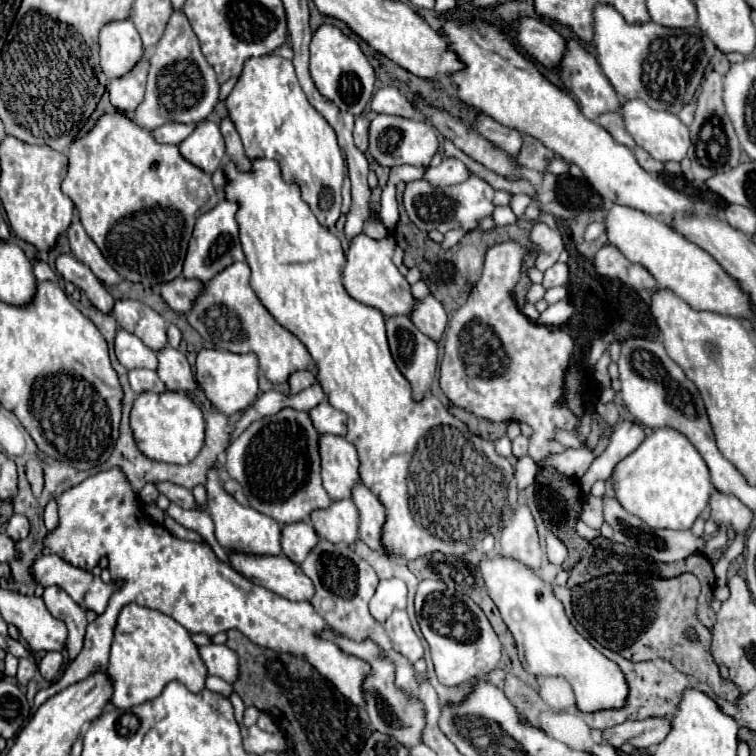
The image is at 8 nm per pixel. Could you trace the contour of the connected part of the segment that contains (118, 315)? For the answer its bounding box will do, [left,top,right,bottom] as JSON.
[113,299,167,351]

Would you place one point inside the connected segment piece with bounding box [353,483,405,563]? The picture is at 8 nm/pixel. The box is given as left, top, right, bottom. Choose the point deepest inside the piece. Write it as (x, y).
(372, 512)

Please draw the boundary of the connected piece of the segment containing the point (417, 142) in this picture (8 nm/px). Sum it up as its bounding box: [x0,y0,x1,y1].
[369,115,439,167]

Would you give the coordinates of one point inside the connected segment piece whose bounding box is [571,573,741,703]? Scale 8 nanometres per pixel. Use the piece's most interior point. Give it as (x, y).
(640, 618)

